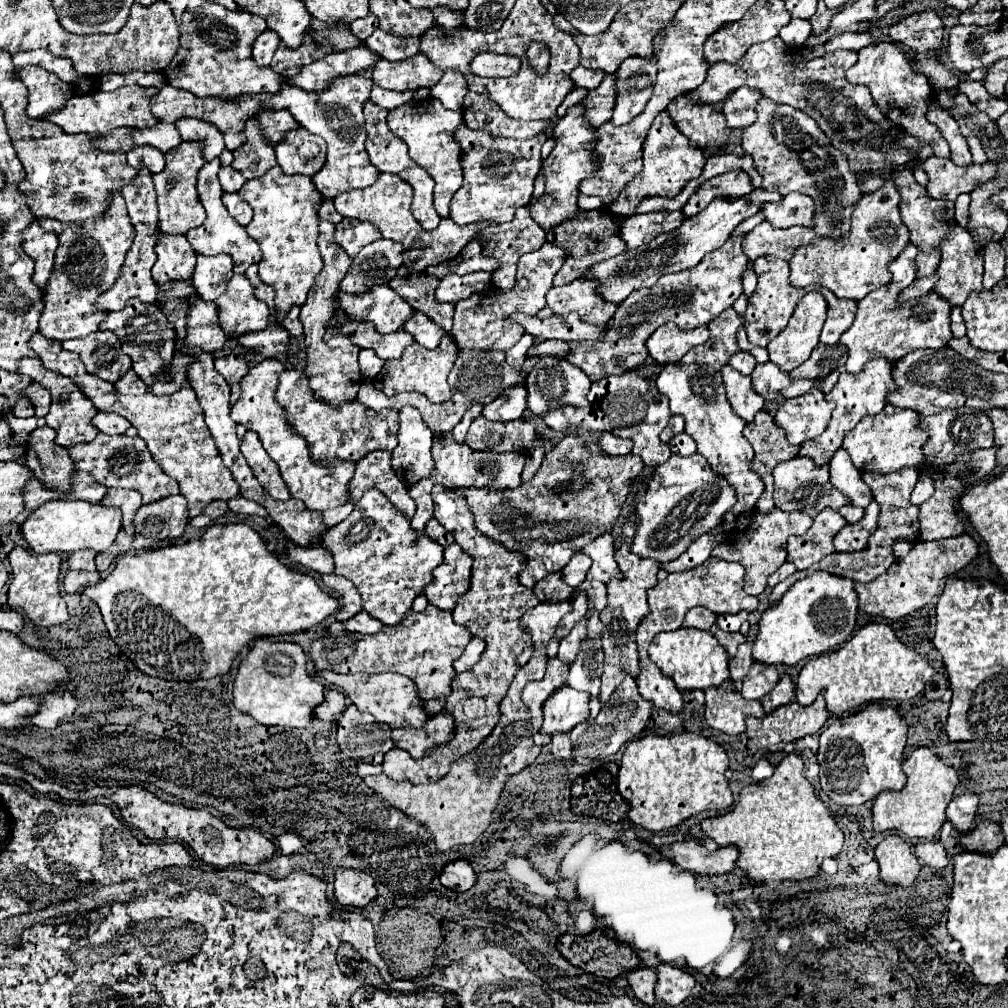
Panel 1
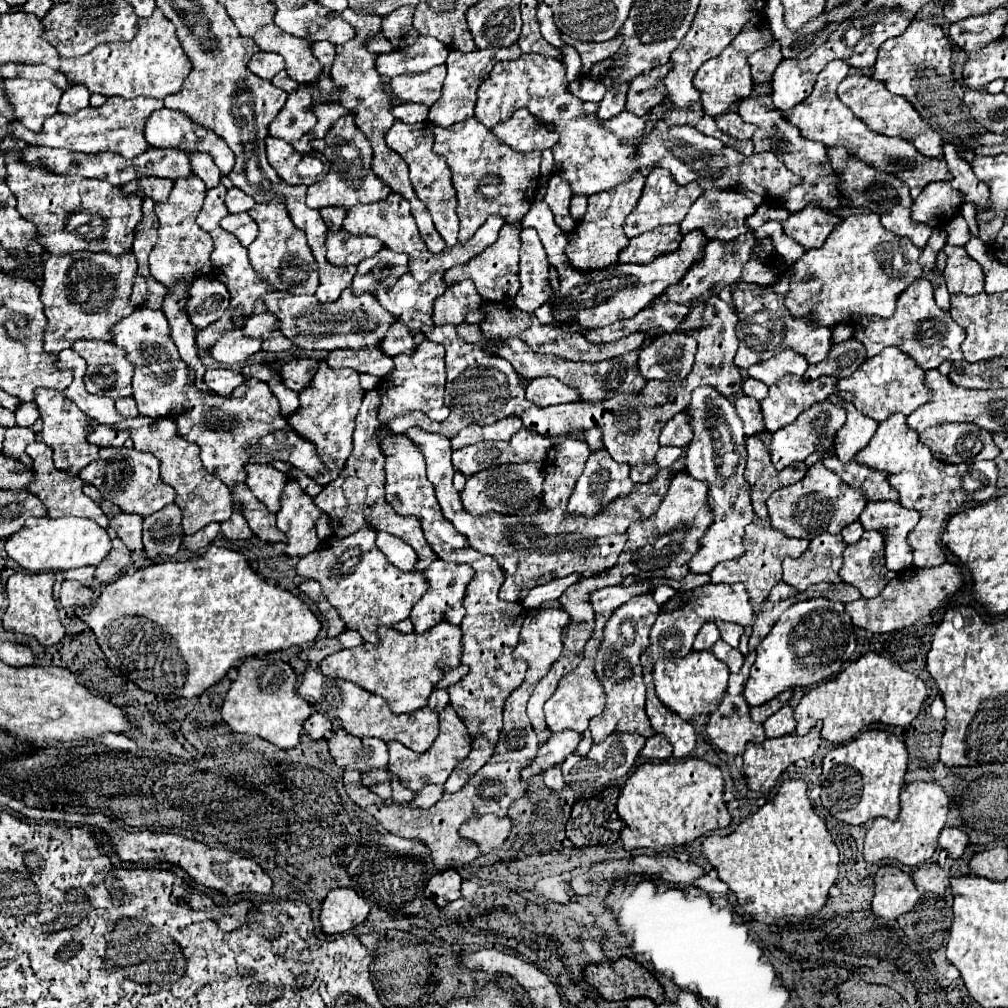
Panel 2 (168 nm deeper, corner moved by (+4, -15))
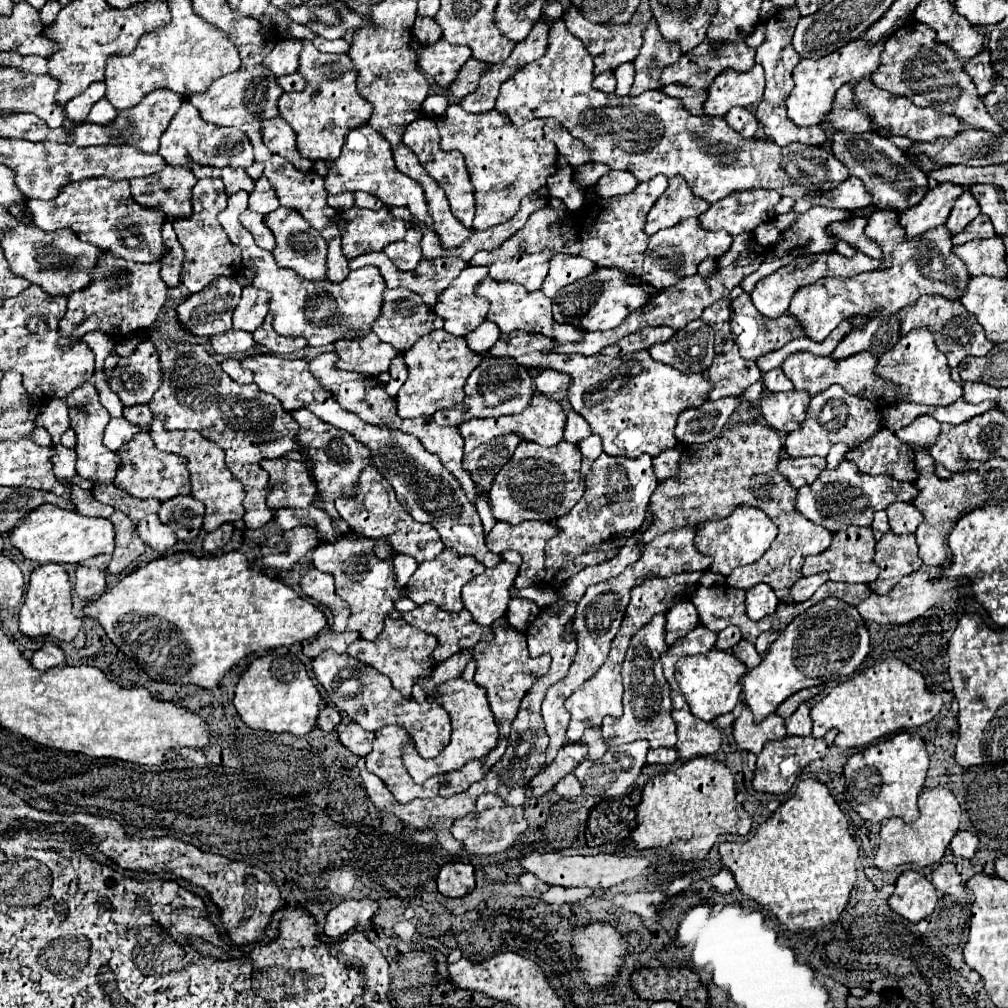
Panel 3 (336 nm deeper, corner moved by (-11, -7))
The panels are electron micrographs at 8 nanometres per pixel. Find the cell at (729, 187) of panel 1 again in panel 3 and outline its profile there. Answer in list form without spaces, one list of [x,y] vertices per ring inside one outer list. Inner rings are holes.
[[[752,189],[752,191],[736,191],[720,199],[720,203],[712,203],[704,215],[700,215],[700,227],[708,231],[728,231],[732,237],[740,233],[754,231],[760,223],[774,219],[774,205],[780,201],[780,193],[772,189]]]

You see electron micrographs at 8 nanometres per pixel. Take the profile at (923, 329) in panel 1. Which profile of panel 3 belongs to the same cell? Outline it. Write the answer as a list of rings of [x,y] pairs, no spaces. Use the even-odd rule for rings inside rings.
[[[922,295],[912,307],[900,309],[896,315],[898,315],[898,323],[900,323],[900,335],[906,335],[916,327],[928,327],[934,335],[936,347],[946,355],[950,367],[958,367],[958,363],[968,355],[974,355],[974,357],[986,355],[994,347],[984,337],[984,329],[980,327],[976,317],[972,313],[968,313],[960,301],[944,299],[942,295]]]

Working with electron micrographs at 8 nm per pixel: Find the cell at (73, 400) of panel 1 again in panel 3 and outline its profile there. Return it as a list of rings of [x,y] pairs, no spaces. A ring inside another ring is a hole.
[[[82,383],[80,387],[76,387],[76,391],[72,391],[64,397],[64,403],[68,405],[68,413],[70,413],[70,427],[76,433],[76,455],[78,455],[76,473],[84,479],[92,479],[94,485],[112,483],[114,477],[116,477],[116,467],[120,463],[120,457],[118,457],[118,453],[108,451],[108,447],[104,447],[104,443],[102,443],[104,427],[108,425],[110,415],[100,405],[94,385],[92,383]]]

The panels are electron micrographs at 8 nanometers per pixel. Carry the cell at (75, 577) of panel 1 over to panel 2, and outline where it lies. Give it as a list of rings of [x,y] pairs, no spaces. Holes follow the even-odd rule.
[[[63,581],[59,591],[59,601],[63,607],[83,607],[89,605],[93,591],[79,581]]]

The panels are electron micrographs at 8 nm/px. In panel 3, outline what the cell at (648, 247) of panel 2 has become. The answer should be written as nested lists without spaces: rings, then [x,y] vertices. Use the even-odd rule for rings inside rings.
[[[684,219],[676,227],[662,229],[650,237],[648,251],[644,253],[640,279],[662,291],[670,285],[676,285],[684,277],[696,275],[696,267],[702,259],[722,257],[730,249],[730,245],[732,245],[732,235],[728,235],[726,231],[706,231],[698,225],[696,219]]]

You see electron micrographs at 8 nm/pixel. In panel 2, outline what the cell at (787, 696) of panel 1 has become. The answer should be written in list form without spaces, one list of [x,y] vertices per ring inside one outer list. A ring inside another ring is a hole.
[[[789,705],[781,707],[781,711],[773,713],[765,723],[765,733],[769,739],[781,737],[781,735],[791,735],[795,733],[795,719],[793,719],[793,709]]]

